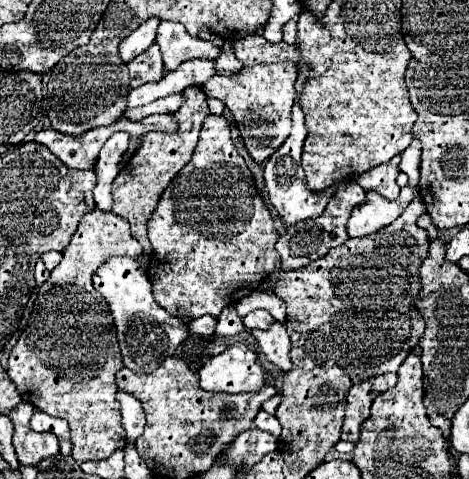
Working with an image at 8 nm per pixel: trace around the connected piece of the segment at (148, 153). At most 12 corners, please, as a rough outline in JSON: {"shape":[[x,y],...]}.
{"shape":[[189,86],[171,134],[143,134],[113,180],[113,212],[153,254],[147,222],[191,160],[207,96]]}

